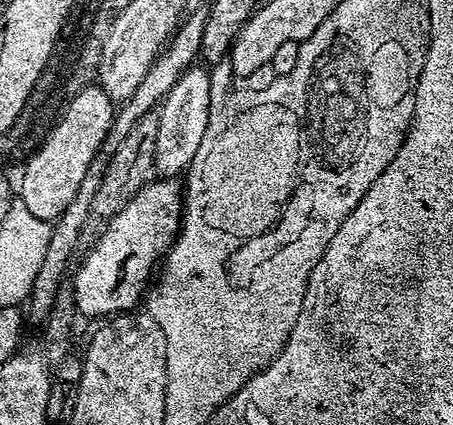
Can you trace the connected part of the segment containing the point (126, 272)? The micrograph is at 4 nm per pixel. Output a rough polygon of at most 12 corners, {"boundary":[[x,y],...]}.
{"boundary":[[156,178],[114,214],[72,284],[81,317],[145,299],[176,241],[182,184]]}

